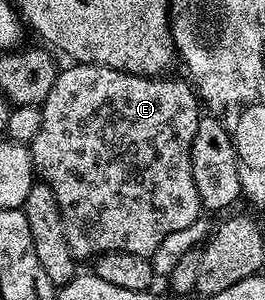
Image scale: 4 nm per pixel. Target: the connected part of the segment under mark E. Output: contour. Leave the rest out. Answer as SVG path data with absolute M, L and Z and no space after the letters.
M74 62L73 67L62 66L57 73L55 85L51 85L51 93L47 93L45 102L40 104L41 124L39 133L35 133L31 144L33 170L55 193L55 201L59 201L59 213L63 217L63 233L67 237L67 245L71 245L71 253L78 261L92 260L99 255L112 251L131 253L152 257L155 249L163 242L163 237L176 233L179 229L187 229L191 221L202 214L199 193L195 193L195 177L191 177L191 141L195 141L197 122L203 118L203 107L199 96L184 78L154 77L151 75L132 75L119 69L104 67L98 63Z

